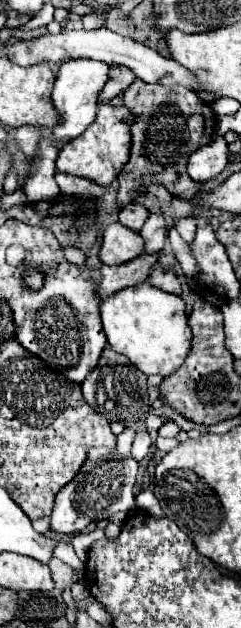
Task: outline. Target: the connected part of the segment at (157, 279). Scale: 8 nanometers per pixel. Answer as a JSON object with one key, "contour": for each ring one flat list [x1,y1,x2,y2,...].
{"contour":[[154,269,152,275,148,277,148,283,166,293,174,293,174,295,182,293,182,281,172,269]]}

